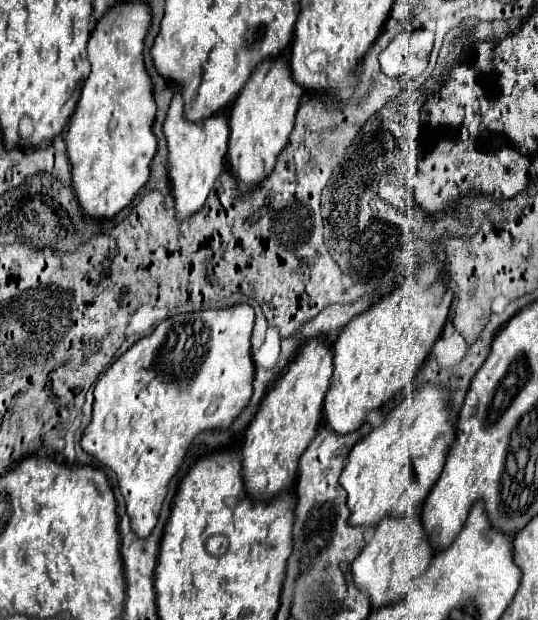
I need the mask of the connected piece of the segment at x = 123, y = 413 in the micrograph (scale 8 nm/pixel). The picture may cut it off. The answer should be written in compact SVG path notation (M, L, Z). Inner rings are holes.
M247 304L223 310L201 310L163 320L149 336L121 354L95 384L93 418L83 432L81 446L87 454L109 466L119 480L133 530L147 538L159 518L167 484L183 464L183 458L197 434L229 428L253 394L251 330L255 314Z

